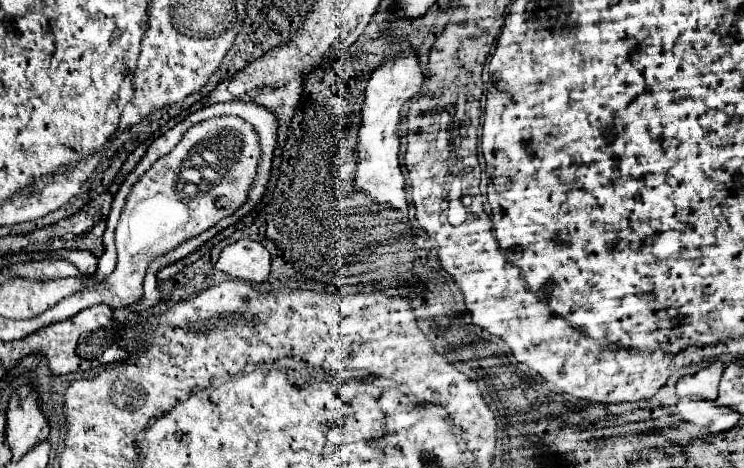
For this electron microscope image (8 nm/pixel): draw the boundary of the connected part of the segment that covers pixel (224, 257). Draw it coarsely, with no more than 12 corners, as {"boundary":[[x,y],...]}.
{"boundary":[[238,240],[222,250],[214,268],[260,284],[270,274],[270,252]]}

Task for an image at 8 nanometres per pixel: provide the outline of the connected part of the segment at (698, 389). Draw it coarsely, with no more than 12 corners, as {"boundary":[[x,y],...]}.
{"boundary":[[724,362],[680,378],[678,398],[716,400]]}

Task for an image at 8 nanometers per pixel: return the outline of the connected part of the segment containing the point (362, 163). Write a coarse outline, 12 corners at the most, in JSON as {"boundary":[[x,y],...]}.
{"boundary":[[402,56],[368,80],[354,190],[408,216],[398,160],[400,110],[422,86]]}

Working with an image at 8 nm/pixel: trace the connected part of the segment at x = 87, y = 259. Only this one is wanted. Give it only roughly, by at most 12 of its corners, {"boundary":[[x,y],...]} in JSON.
{"boundary":[[54,250],[48,258],[68,258],[82,274],[94,274],[98,258],[88,250]]}

